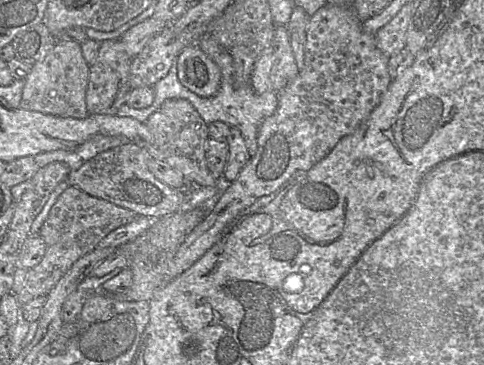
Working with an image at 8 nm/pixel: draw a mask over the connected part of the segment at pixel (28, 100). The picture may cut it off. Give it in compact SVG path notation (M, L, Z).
M57 40L53 47L31 67L22 92L19 107L43 114L61 117L85 117L88 113L86 107L86 90L88 84L90 64L85 60L81 45L73 40Z

